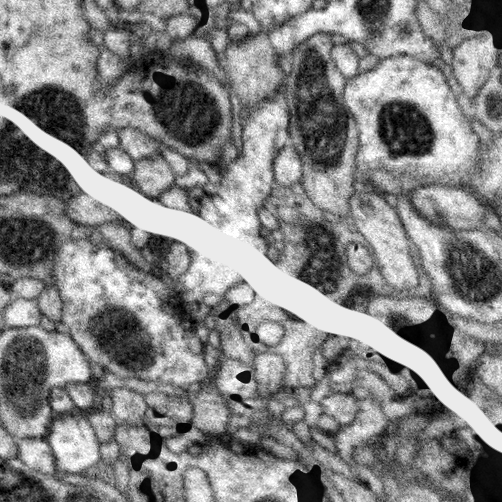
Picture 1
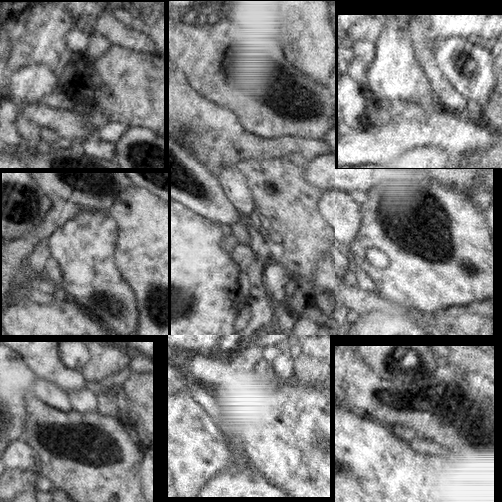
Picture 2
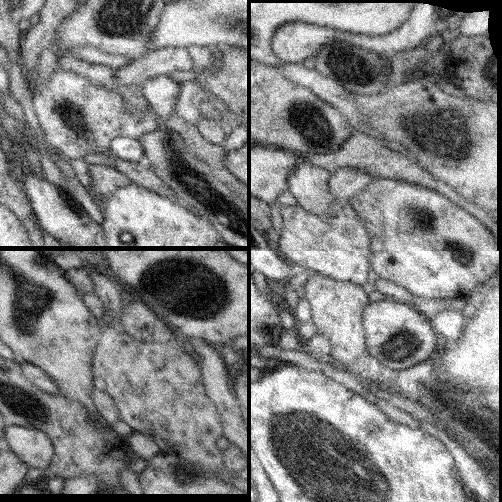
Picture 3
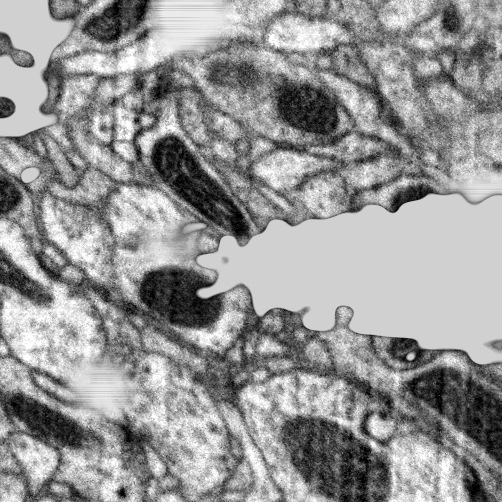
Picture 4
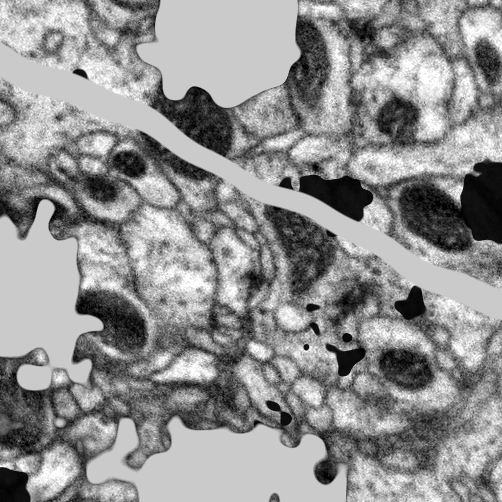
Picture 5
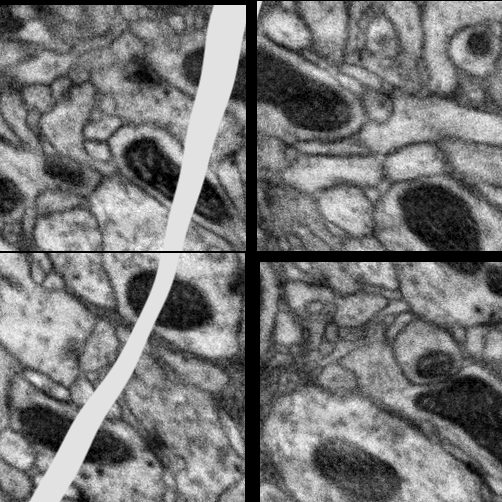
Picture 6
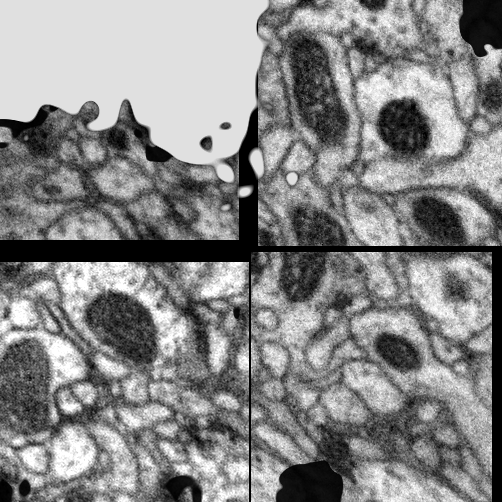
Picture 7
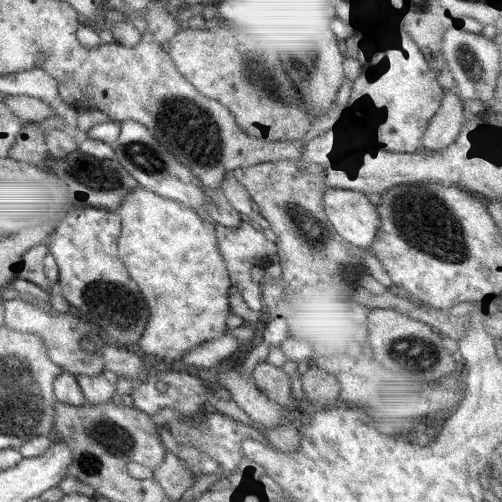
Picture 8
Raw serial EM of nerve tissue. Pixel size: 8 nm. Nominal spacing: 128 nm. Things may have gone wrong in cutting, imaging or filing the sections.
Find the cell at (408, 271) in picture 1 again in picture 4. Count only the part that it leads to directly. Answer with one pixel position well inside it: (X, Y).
(326, 196)

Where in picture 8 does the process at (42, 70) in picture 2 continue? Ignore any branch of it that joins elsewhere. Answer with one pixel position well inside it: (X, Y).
(37, 83)

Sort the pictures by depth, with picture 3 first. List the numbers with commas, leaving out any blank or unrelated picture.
3, 4, 6, 2, 8, 5, 7, 1

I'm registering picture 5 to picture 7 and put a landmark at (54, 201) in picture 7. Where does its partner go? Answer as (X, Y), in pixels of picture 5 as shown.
(61, 223)

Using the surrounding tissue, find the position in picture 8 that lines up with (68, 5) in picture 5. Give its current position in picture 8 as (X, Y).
(63, 17)

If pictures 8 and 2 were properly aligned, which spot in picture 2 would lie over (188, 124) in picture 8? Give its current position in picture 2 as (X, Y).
(189, 124)

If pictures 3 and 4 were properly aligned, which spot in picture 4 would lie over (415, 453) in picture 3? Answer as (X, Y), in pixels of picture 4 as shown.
(419, 454)

